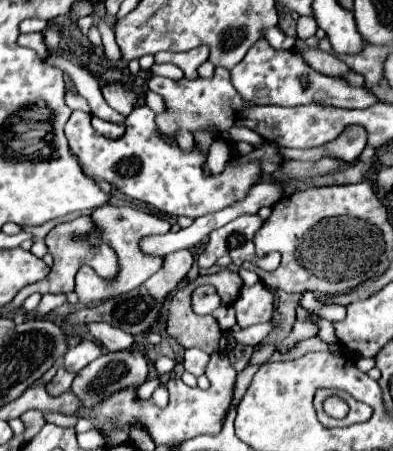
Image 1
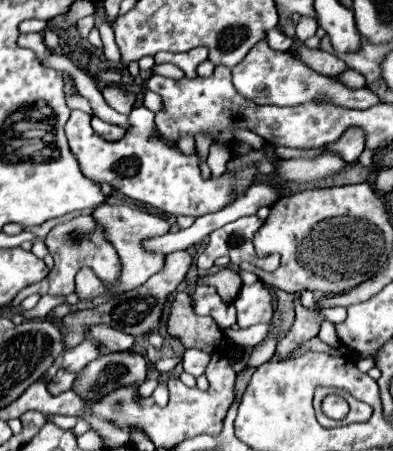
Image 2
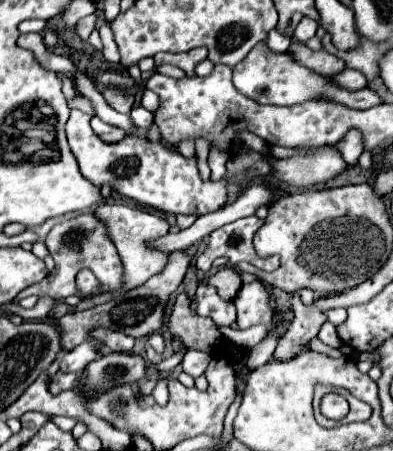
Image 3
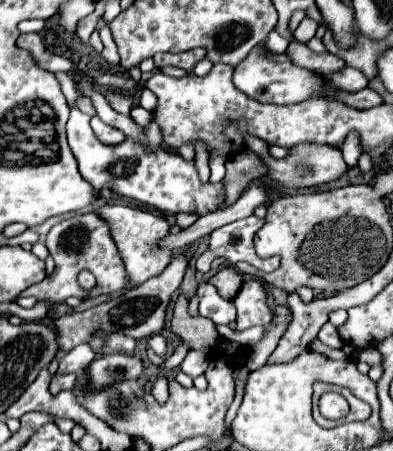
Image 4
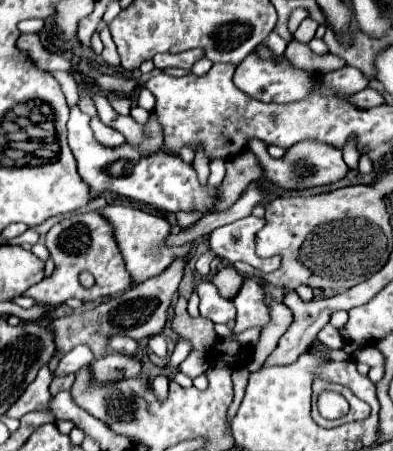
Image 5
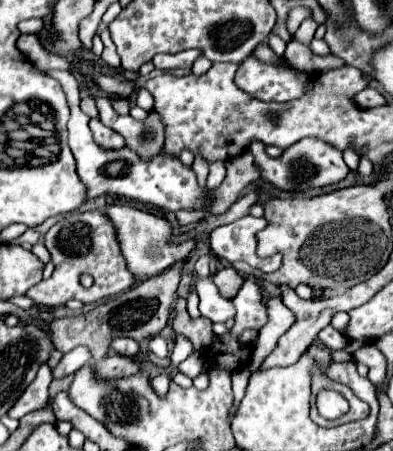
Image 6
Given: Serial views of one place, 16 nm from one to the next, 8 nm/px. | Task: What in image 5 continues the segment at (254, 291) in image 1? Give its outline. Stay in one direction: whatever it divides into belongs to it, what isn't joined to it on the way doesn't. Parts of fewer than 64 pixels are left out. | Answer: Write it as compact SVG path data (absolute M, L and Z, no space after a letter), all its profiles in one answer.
M252 278L246 280L232 300L238 314L236 314L236 326L232 328L232 334L238 334L246 328L262 328L266 324L266 304L264 304L264 292L258 282Z

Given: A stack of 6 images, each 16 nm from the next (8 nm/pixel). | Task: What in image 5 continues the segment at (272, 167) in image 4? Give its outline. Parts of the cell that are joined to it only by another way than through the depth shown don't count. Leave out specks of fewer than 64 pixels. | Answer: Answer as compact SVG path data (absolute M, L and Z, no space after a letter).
M250 140L248 149L254 153L258 164L264 170L264 178L276 184L282 190L308 190L316 186L326 186L332 182L342 180L348 174L348 166L342 160L342 152L338 148L332 148L330 144L320 144L318 140L302 140L300 144L294 144L286 150L282 158L272 158L266 152L266 144L260 140Z

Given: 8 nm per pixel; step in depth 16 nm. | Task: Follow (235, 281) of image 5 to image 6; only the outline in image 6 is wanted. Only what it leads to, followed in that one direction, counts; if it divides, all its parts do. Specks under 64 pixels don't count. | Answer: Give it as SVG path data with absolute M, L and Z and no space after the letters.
M222 268L214 274L214 284L218 286L220 294L224 298L234 298L236 292L240 290L240 284L244 282L244 278L234 270L234 268Z

